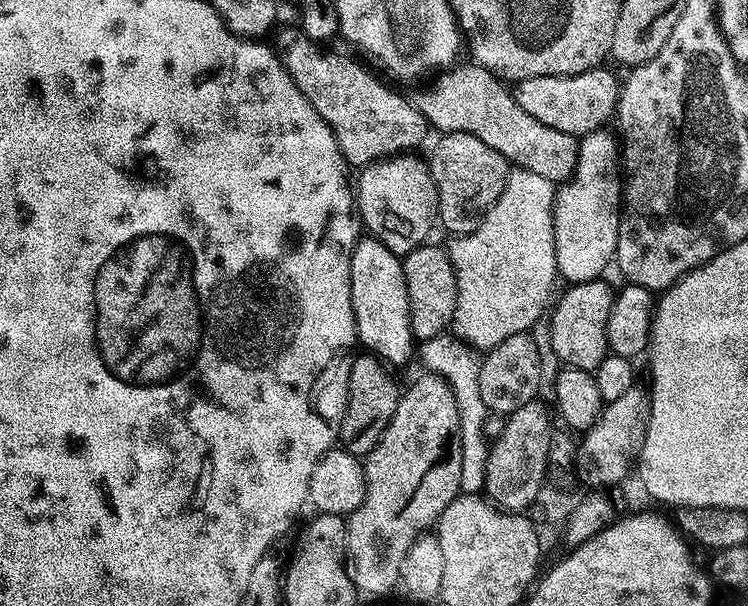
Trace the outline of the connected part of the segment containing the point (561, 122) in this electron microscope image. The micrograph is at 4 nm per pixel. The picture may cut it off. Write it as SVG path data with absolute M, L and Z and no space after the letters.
M608 66L591 68L582 74L573 76L543 76L542 78L526 78L515 85L514 95L518 106L530 114L530 118L538 118L546 126L554 126L554 130L562 130L562 134L570 134L577 138L588 136L591 132L601 131L608 119L615 117L620 102L620 90L622 84Z

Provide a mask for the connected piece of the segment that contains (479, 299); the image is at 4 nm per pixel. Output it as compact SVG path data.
M513 167L498 202L490 206L478 230L457 236L447 245L458 282L458 306L451 331L473 348L487 350L514 334L532 330L544 307L545 312L549 307L552 287L558 281L552 221L556 190L557 185L546 178Z

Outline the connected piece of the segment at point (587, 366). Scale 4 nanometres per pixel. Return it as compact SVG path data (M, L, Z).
M607 279L591 280L581 284L568 284L565 292L555 301L551 309L552 321L548 324L548 340L552 343L552 352L561 361L561 365L578 370L586 370L595 373L596 368L609 355L608 343L606 342L606 318L610 318L610 306L614 295L614 288L607 284Z

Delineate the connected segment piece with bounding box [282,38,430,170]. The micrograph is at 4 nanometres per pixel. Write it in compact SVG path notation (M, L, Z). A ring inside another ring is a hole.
M307 38L299 39L290 41L288 49L283 49L283 62L288 67L288 73L294 78L298 90L306 94L310 106L314 106L314 110L322 114L326 126L330 126L345 160L353 169L363 170L369 164L374 164L379 160L411 153L427 138L428 132L430 133L428 119L416 109L411 99L408 101L402 93L395 92L391 88L393 87L391 83L383 84L379 80L381 77L375 71L367 72L358 61L351 60L348 56L339 56L336 52L324 53L320 49L323 47L317 41Z

